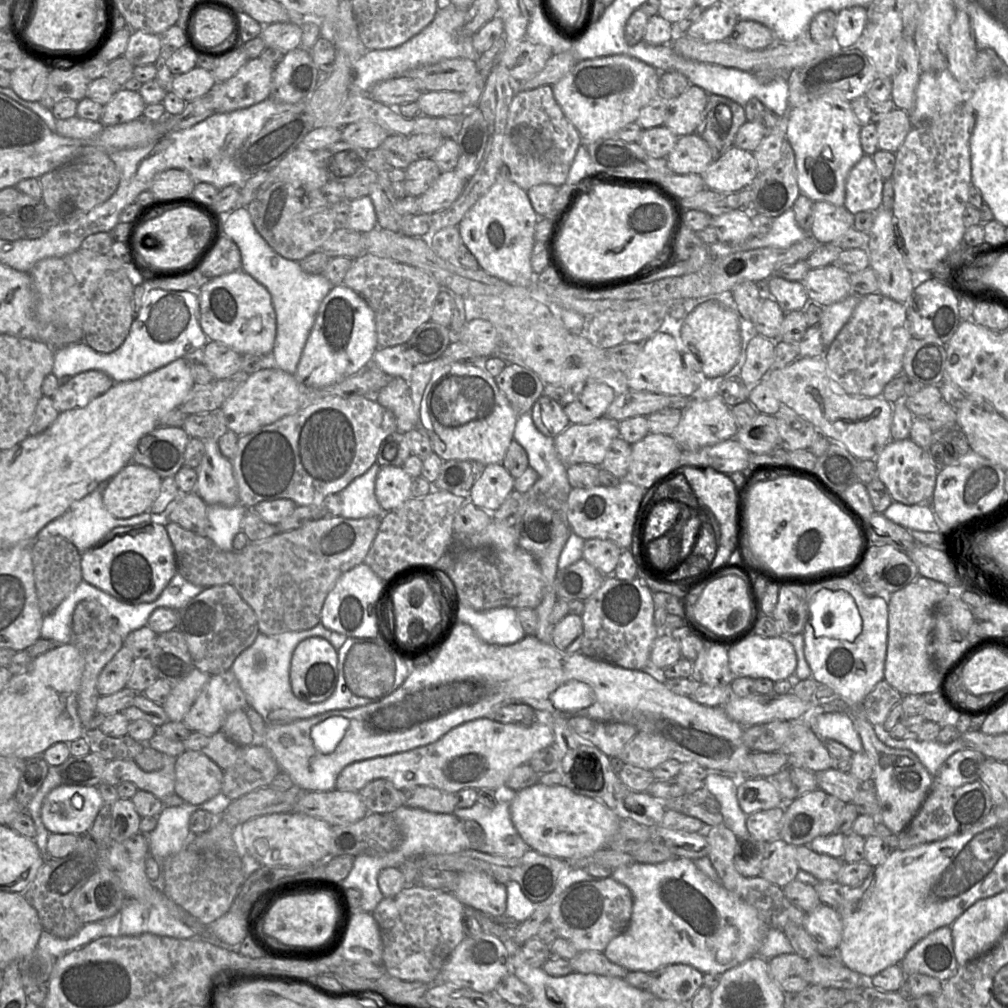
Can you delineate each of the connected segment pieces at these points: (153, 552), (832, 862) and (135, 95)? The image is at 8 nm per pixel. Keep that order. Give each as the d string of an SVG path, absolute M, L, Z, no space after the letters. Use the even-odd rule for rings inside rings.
M152 521L112 529L80 558L83 581L129 605L155 601L177 573L175 552L166 528Z
M797 846L795 857L800 870L812 874L817 881L837 881L838 872L844 864L842 858L818 854L809 846Z
M120 88L104 105L100 122L113 126L141 118L146 104L138 91Z

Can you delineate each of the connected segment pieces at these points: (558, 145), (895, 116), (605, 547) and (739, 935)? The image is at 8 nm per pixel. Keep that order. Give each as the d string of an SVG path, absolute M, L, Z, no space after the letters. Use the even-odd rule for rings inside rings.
M552 85L517 92L510 104L502 162L509 168L510 179L524 190L539 184L560 187L565 184L571 164L583 139L557 103Z
M894 108L876 123L879 150L895 153L911 129L907 112Z
M592 538L585 540L582 558L608 576L613 574L622 551L610 540Z
M675 857L656 864L634 861L615 868L610 877L629 888L633 908L628 926L609 942L604 955L629 972L651 973L666 965L686 964L703 974L723 974L757 955L770 929L756 908L727 890L720 881L710 879L689 858Z

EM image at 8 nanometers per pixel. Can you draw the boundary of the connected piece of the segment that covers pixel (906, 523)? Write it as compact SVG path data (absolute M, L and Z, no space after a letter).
M893 502L882 514L907 530L939 533L934 511L929 503L905 505Z

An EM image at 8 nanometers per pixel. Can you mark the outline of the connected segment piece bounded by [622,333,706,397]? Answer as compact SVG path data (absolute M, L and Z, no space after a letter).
M656 333L646 339L632 368L622 372L626 374L630 390L685 397L690 397L706 378L702 372L690 371L684 366L676 340L666 333Z

